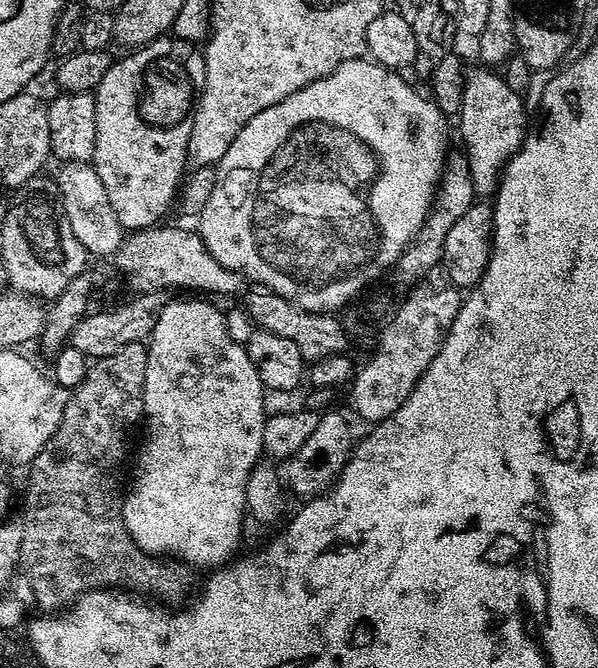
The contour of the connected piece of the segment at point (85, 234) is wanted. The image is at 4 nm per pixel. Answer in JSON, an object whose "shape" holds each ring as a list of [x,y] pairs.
{"shape":[[[64,162],[59,167],[60,173],[55,173],[54,179],[60,191],[66,218],[70,218],[70,230],[74,230],[74,238],[78,238],[78,242],[82,242],[82,246],[93,257],[115,257],[126,239],[126,230],[118,222],[114,206],[110,206],[110,197],[106,195],[106,186],[102,186],[102,178],[98,178],[95,167],[88,162]]]}

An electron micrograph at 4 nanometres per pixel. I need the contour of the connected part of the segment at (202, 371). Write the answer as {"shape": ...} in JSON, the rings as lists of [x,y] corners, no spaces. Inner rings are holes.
{"shape":[[[174,298],[174,306],[167,305],[158,314],[158,318],[154,322],[154,330],[146,341],[148,361],[146,362],[143,419],[146,424],[148,420],[148,437],[145,438],[144,445],[140,448],[140,457],[137,458],[136,469],[132,472],[132,485],[129,488],[127,485],[126,495],[123,497],[122,503],[124,505],[124,525],[126,530],[130,534],[130,538],[142,551],[157,558],[177,558],[192,570],[197,570],[196,568],[220,570],[241,551],[241,549],[239,550],[240,535],[244,532],[244,520],[246,521],[246,509],[248,507],[246,502],[246,482],[264,451],[262,434],[263,424],[266,419],[263,410],[265,386],[258,378],[258,370],[254,370],[254,362],[250,362],[247,347],[234,342],[234,338],[230,338],[230,334],[226,330],[224,312],[221,309],[216,309],[208,301],[211,299],[196,299],[200,300]]]}

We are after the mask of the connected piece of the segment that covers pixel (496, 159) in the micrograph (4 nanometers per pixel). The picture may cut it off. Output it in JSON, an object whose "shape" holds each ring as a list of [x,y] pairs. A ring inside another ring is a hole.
{"shape":[[[476,66],[469,71],[464,78],[464,89],[462,90],[462,106],[458,113],[460,120],[460,140],[464,143],[462,152],[467,157],[470,178],[472,180],[474,193],[482,198],[491,197],[499,184],[499,179],[504,175],[504,168],[509,160],[523,144],[526,135],[524,128],[524,104],[520,96],[499,76],[499,71],[488,66]]]}

